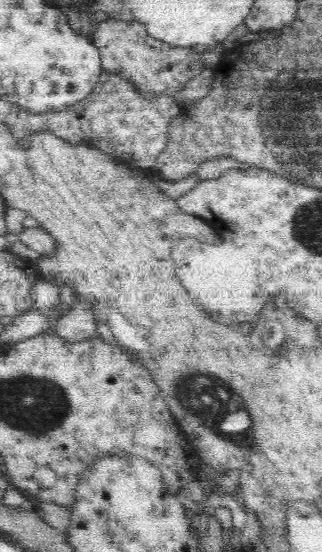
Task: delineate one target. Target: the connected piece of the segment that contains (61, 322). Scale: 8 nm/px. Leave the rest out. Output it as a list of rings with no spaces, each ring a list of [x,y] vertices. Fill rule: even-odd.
[[[76,297],[68,314],[57,314],[54,321],[58,337],[64,342],[84,342],[96,338],[96,319],[90,301],[80,301]]]

